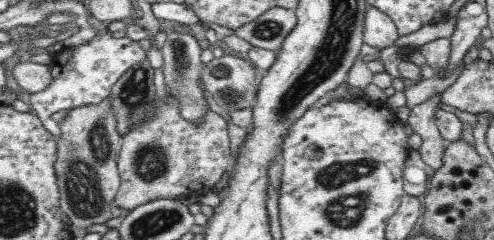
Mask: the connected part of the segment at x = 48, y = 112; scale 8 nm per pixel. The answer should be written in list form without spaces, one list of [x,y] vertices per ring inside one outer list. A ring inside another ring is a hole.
[[[97,31],[97,36],[77,46],[73,52],[54,56],[49,64],[53,82],[47,88],[29,95],[30,108],[40,120],[45,120],[45,116],[51,116],[59,110],[98,105],[110,96],[112,87],[133,64],[148,60],[146,54],[147,52],[139,47],[139,42],[133,42],[127,37],[113,38],[109,31]]]

